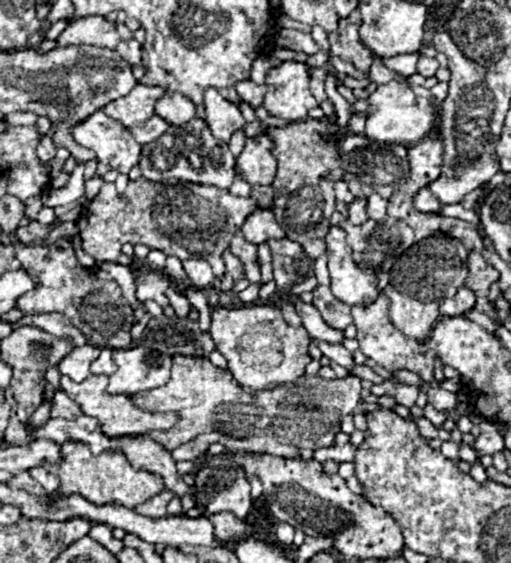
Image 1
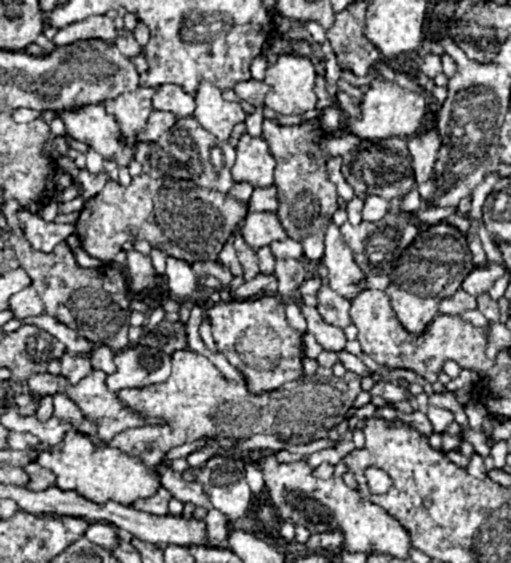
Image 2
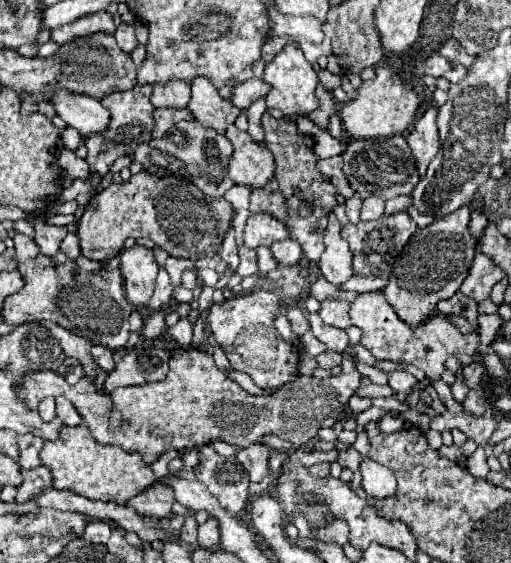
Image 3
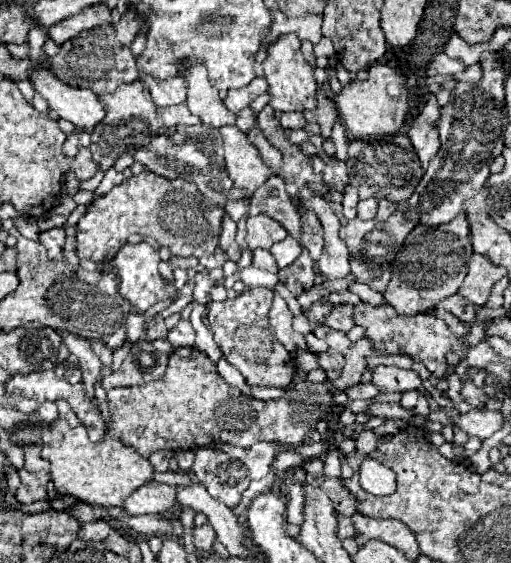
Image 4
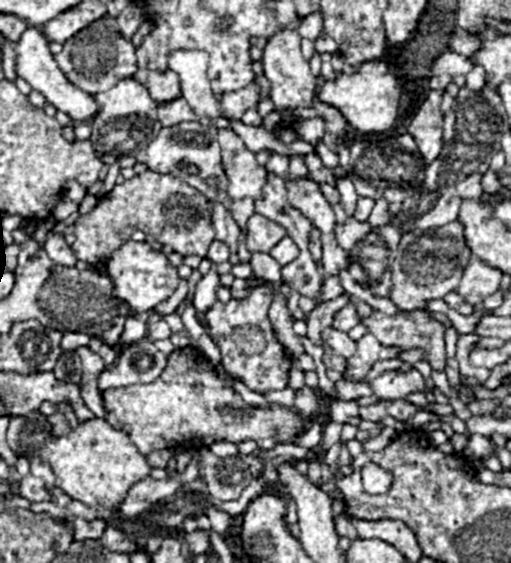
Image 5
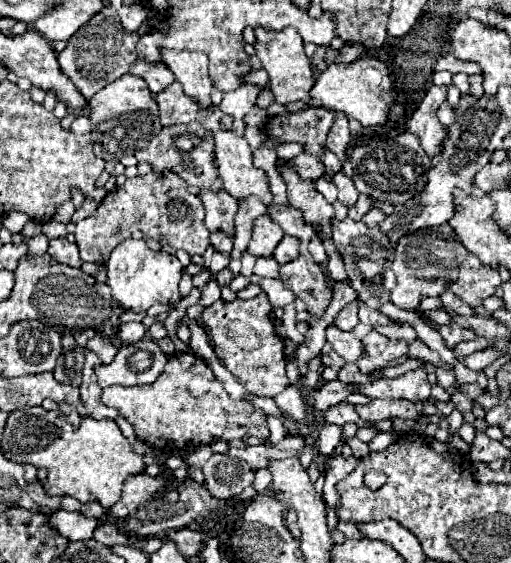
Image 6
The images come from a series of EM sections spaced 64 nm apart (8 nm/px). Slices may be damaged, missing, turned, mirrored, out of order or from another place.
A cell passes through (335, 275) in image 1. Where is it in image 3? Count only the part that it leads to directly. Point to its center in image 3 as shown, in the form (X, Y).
(336, 266)

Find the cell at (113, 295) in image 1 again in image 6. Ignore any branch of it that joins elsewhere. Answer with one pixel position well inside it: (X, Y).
(67, 299)

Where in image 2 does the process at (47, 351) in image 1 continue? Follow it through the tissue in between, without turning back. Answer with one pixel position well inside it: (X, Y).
(28, 351)

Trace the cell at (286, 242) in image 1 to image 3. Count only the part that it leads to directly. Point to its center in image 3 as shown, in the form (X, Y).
(288, 253)

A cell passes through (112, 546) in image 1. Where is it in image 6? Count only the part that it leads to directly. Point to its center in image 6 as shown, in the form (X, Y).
(78, 528)

